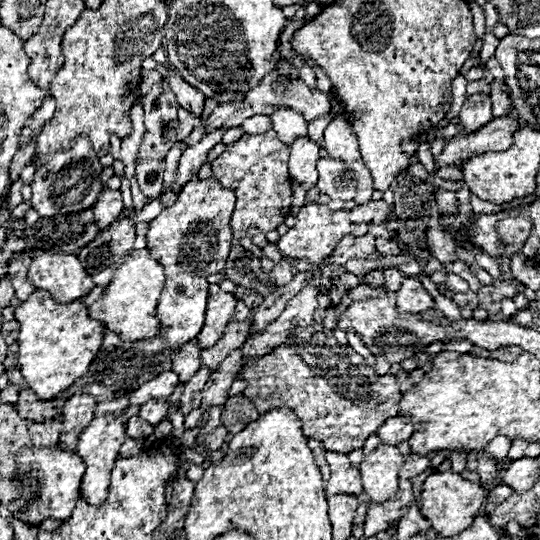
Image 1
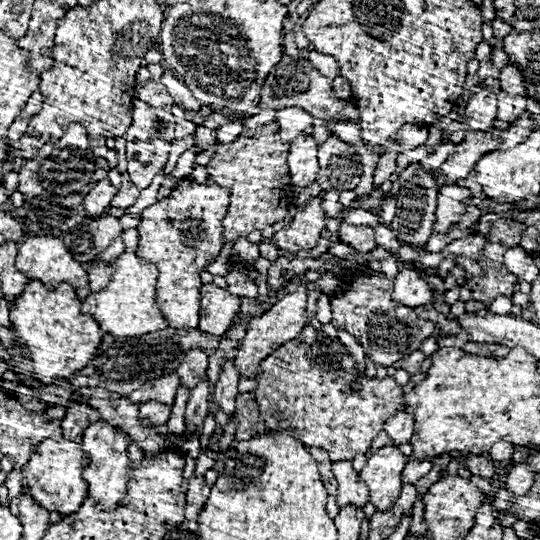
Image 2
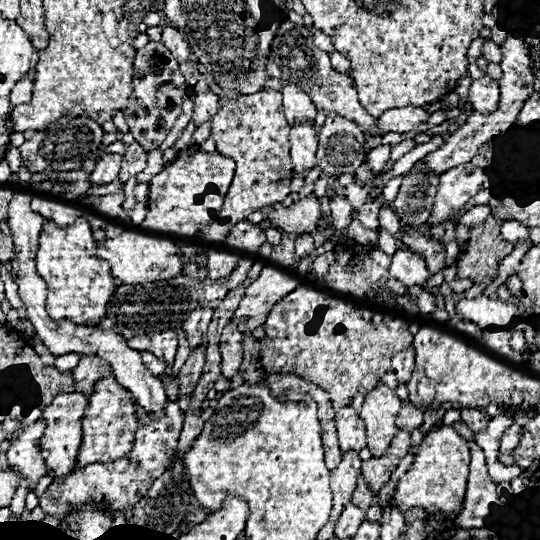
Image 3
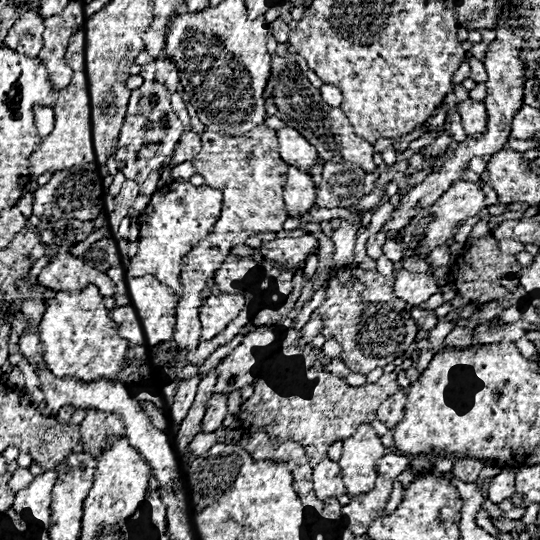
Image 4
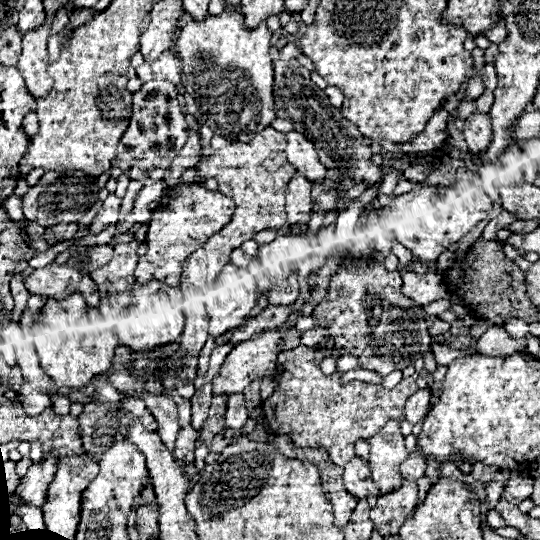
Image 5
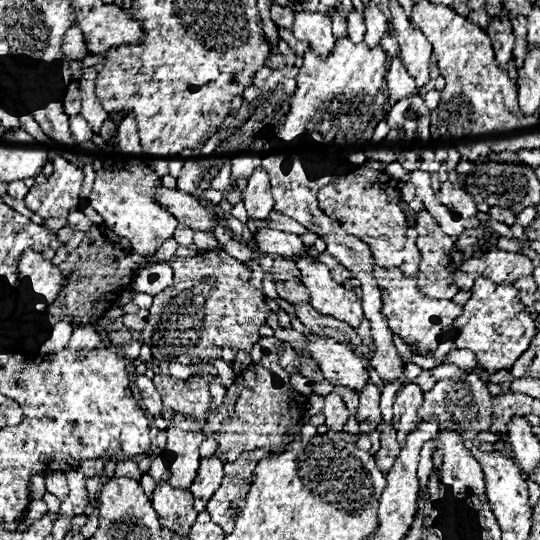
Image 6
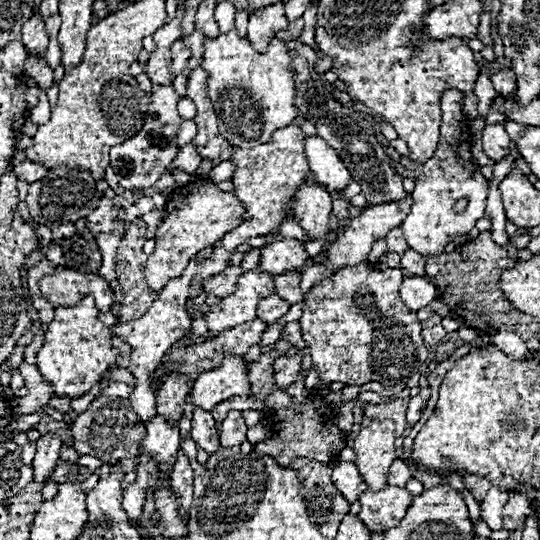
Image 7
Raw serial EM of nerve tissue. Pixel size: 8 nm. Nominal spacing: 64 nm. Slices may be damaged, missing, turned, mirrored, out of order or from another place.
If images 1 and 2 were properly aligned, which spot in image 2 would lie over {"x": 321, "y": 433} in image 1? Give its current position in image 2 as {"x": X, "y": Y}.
{"x": 326, "y": 440}

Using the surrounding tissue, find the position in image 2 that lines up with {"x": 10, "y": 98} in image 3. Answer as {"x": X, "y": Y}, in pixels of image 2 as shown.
{"x": 12, "y": 123}

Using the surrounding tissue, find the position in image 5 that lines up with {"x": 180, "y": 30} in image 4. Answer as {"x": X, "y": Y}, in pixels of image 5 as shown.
{"x": 179, "y": 31}

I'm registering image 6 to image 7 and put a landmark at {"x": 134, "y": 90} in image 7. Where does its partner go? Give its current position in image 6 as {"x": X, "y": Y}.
{"x": 440, "y": 108}

